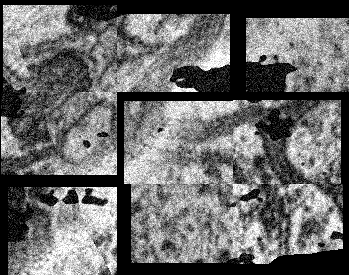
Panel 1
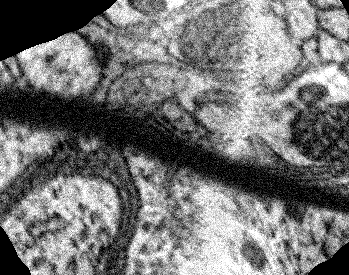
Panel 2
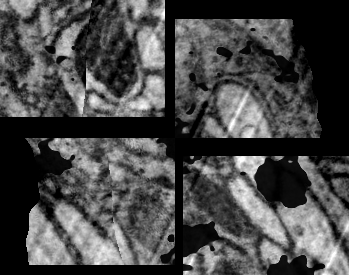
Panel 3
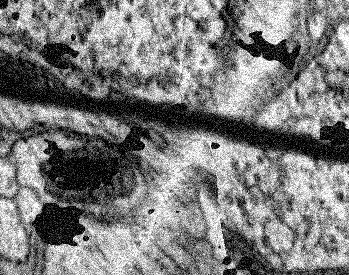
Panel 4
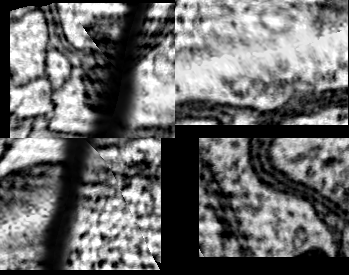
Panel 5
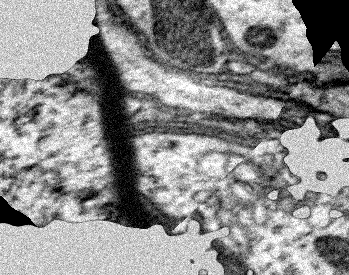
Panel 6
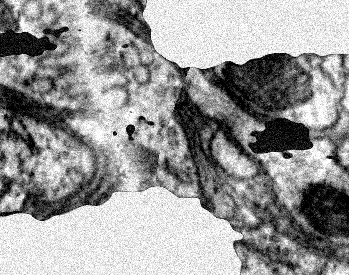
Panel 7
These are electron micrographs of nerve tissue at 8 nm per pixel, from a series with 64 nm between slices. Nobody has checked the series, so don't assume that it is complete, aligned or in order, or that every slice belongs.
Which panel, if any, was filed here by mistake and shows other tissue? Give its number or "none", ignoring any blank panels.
3

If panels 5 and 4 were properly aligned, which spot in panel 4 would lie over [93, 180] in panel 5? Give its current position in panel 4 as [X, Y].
[116, 89]

